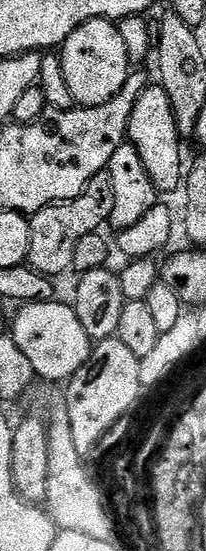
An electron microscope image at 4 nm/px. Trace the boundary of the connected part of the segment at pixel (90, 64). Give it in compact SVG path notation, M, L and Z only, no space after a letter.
M94 18L81 24L63 41L58 56L65 72L65 84L69 84L69 92L73 92L76 107L100 106L113 100L113 96L125 88L125 80L133 73L129 52L125 52L125 39L110 18Z

